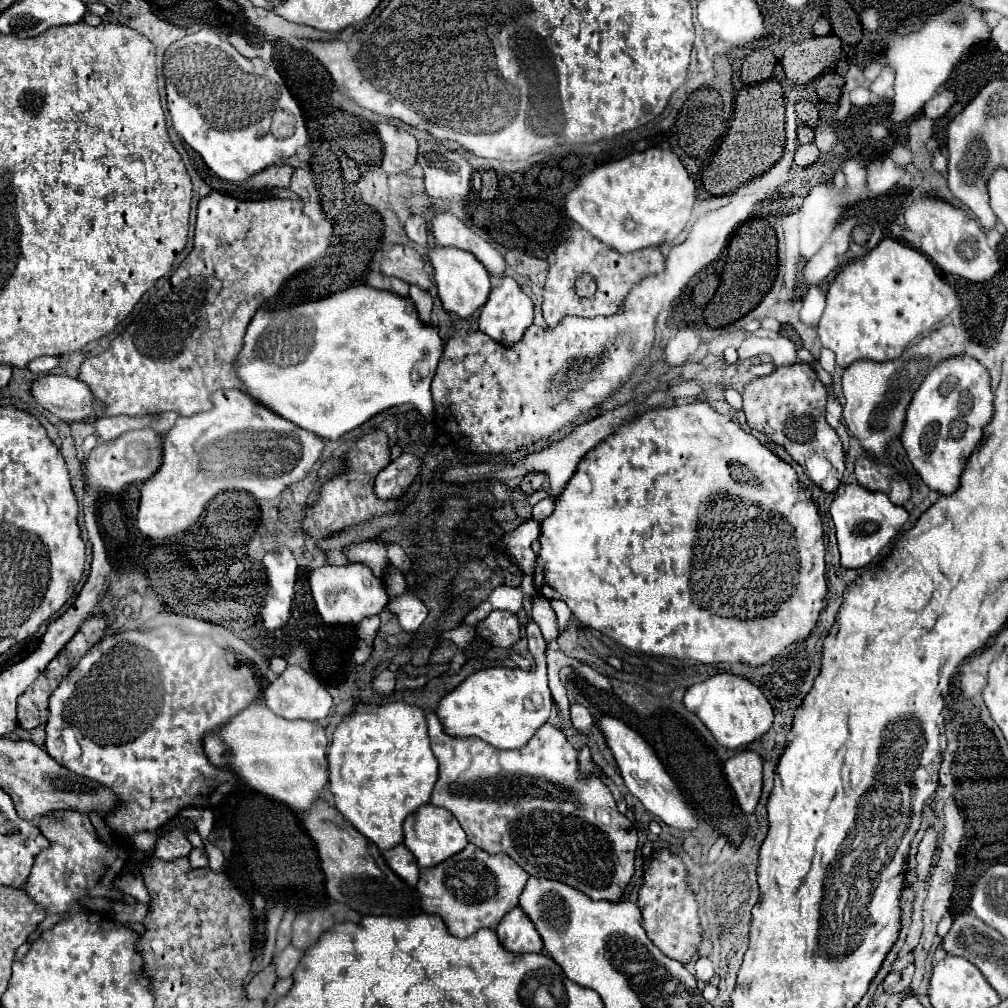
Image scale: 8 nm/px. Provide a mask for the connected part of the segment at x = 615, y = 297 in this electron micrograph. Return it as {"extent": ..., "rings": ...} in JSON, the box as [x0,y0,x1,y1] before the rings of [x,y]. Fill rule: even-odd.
{"extent":[543,228,665,328],"rings":[[[571,228],[565,232],[565,238],[559,242],[555,248],[555,262],[549,268],[549,276],[543,288],[543,316],[549,328],[557,326],[565,316],[585,316],[585,318],[595,318],[595,316],[611,316],[623,310],[625,298],[629,290],[641,282],[643,278],[651,274],[659,274],[665,270],[665,258],[659,250],[659,246],[621,254],[613,250],[611,246],[603,244],[601,240],[589,236],[589,232],[581,228]],[[581,272],[589,272],[597,280],[597,292],[591,298],[579,298],[575,294],[575,276]]]}

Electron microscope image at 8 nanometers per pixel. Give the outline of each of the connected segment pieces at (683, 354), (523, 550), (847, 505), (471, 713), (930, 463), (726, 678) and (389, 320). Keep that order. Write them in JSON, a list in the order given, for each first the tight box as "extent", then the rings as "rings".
[{"extent":[663,330,701,366],"rings":[[[681,330],[681,332],[677,332],[677,336],[673,340],[667,342],[663,360],[669,366],[683,366],[691,358],[691,354],[697,350],[699,344],[701,344],[701,340],[693,330]]]},{"extent":[497,520,539,574],"rings":[[[527,520],[517,530],[505,534],[505,538],[499,540],[497,551],[511,554],[515,558],[515,562],[519,564],[519,568],[523,570],[523,574],[531,574],[535,558],[537,558],[531,550],[531,542],[535,538],[539,538],[539,522]]]},{"extent":[829,484,909,568],"rings":[[[859,484],[845,486],[833,500],[829,514],[835,524],[843,568],[865,568],[871,564],[873,558],[876,558],[877,554],[893,541],[899,534],[899,528],[909,520],[905,508],[891,504],[885,494],[865,490]]]},{"extent":[435,618,553,748],"rings":[[[533,618],[527,624],[527,639],[529,651],[537,657],[535,670],[479,670],[439,700],[435,714],[441,720],[445,734],[453,738],[481,738],[495,748],[521,748],[531,740],[535,730],[547,722],[553,708],[551,690],[547,686],[547,642]]]},{"extent":[901,358,993,494],"rings":[[[949,358],[935,366],[915,390],[905,414],[901,444],[921,480],[939,494],[953,494],[959,488],[961,472],[983,438],[983,428],[993,418],[991,376],[975,358]]]},{"extent":[685,674,773,748],"rings":[[[715,674],[699,684],[693,684],[685,694],[685,706],[701,716],[703,724],[713,732],[715,740],[725,748],[743,748],[761,738],[773,724],[773,708],[763,692],[747,678],[735,674]]]},{"extent":[237,284,443,440],"rings":[[[361,284],[279,312],[259,308],[243,336],[243,348],[237,356],[237,378],[243,384],[241,390],[263,408],[321,438],[337,440],[381,410],[405,402],[415,404],[433,422],[431,380],[441,354],[443,342],[439,330],[421,324],[411,298]]]}]

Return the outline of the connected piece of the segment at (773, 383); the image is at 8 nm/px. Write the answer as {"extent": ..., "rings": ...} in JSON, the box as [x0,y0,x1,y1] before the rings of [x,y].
{"extent":[743,362,845,492],"rings":[[[773,362],[753,364],[749,370],[757,380],[743,390],[743,414],[747,424],[753,430],[767,434],[775,444],[781,444],[821,490],[837,492],[845,472],[845,452],[837,432],[825,420],[827,390],[815,370],[809,364],[779,366],[775,370]]]}

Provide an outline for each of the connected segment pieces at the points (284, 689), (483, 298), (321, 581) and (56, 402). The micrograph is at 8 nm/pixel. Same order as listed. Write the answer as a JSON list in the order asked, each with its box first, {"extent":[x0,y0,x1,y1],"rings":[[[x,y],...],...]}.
[{"extent":[263,666,331,720],"rings":[[[289,666],[273,684],[267,686],[263,696],[267,706],[287,720],[323,720],[331,710],[331,694],[327,692],[327,686],[301,666]]]},{"extent":[429,248,491,318],"rings":[[[435,248],[429,252],[429,258],[435,268],[437,292],[447,312],[467,318],[487,302],[489,292],[491,292],[491,278],[485,272],[483,264],[473,254],[459,248]]]},{"extent":[309,564,389,624],"rings":[[[363,564],[321,566],[309,574],[309,584],[317,610],[327,624],[359,624],[363,618],[377,616],[389,600],[389,596],[385,598],[383,582]]]},{"extent":[31,376,93,424],"rings":[[[41,376],[31,382],[31,394],[39,406],[55,414],[57,418],[77,424],[93,414],[93,396],[87,384],[69,376]]]}]

